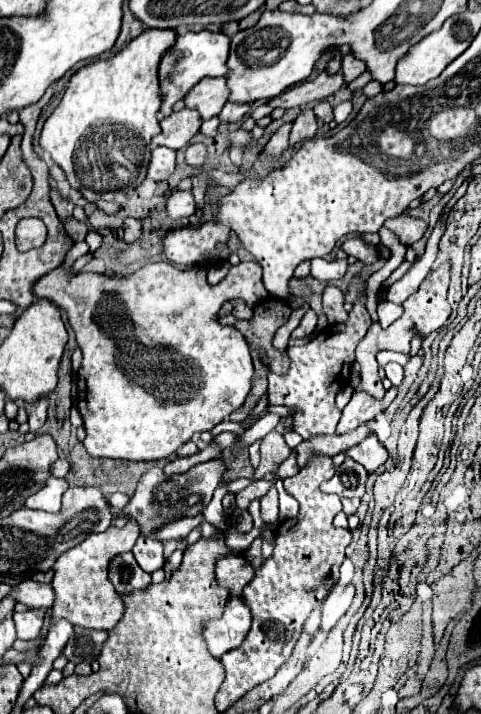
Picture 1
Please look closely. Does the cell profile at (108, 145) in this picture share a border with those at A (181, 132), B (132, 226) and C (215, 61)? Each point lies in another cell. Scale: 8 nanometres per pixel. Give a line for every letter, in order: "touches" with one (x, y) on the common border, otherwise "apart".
A: touches (155, 135)
B: apart
C: touches (157, 71)

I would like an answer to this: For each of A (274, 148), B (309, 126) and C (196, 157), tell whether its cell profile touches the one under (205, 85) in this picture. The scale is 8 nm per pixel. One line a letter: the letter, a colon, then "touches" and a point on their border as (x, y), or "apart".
A: apart
B: apart
C: apart

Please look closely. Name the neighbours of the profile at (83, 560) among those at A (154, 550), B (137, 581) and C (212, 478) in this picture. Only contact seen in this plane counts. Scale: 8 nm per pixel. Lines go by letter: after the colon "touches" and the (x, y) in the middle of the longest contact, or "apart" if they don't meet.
A: touches (135, 543)
B: touches (108, 568)
C: touches (137, 524)

